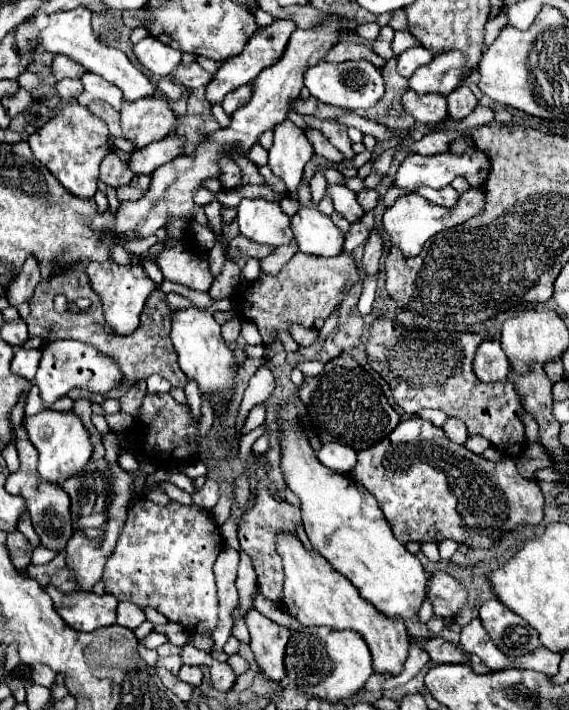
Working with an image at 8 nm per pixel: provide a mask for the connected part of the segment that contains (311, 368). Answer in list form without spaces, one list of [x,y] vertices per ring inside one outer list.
[[[314,359],[314,361],[302,361],[302,363],[298,363],[296,367],[298,367],[306,377],[316,377],[316,375],[322,373],[324,361],[320,361],[320,359]]]

